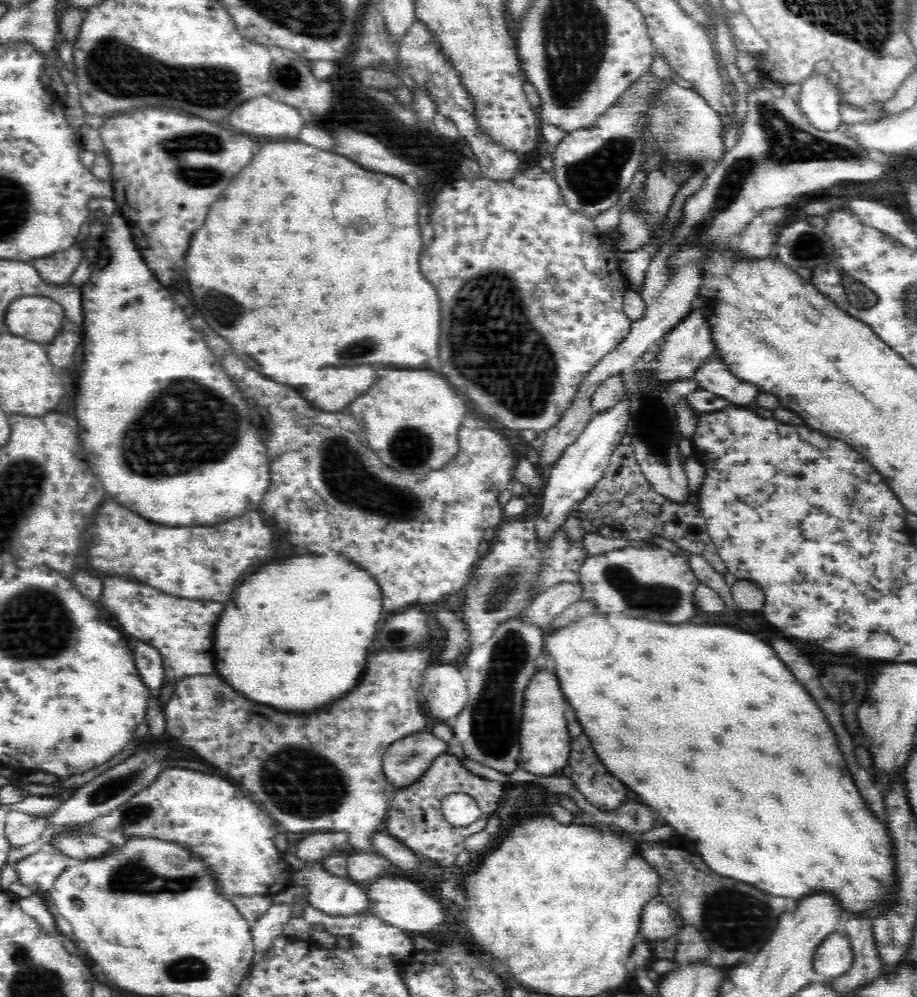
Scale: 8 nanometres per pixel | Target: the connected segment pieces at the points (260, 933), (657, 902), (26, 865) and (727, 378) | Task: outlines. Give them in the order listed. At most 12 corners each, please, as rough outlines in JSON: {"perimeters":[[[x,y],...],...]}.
{"perimeters":[[[292,902],[272,903],[251,923],[256,959],[283,936]],[[658,895],[643,911],[640,937],[649,942],[677,934],[681,923]],[[41,849],[14,866],[28,888],[50,890],[78,860]],[[711,362],[696,368],[699,388],[747,407],[756,388],[740,386],[727,368]]]}

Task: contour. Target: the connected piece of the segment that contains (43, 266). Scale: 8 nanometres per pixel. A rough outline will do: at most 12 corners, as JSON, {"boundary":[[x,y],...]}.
{"boundary":[[74,245],[32,264],[46,282],[67,284],[80,262]]}

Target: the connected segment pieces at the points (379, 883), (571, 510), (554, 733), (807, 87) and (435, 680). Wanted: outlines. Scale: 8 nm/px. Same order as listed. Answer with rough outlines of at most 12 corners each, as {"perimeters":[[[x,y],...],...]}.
{"perimeters":[[[410,880],[366,885],[369,913],[404,932],[446,926],[440,904]],[[624,398],[594,414],[546,476],[540,541],[574,516],[627,433]],[[556,673],[526,686],[518,768],[559,775],[568,764],[568,701]],[[812,72],[797,103],[824,132],[842,124],[843,104],[827,74]],[[452,664],[428,668],[422,707],[443,722],[467,705],[467,682]]]}

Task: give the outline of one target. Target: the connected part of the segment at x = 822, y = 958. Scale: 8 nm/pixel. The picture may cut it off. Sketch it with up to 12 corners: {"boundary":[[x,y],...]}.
{"boundary":[[832,934],[816,949],[813,967],[825,979],[854,962],[848,936]]}

